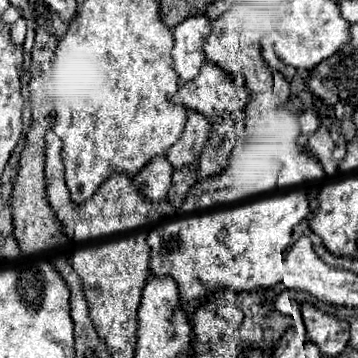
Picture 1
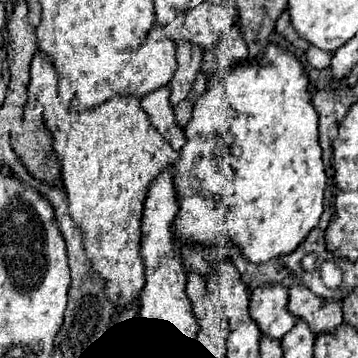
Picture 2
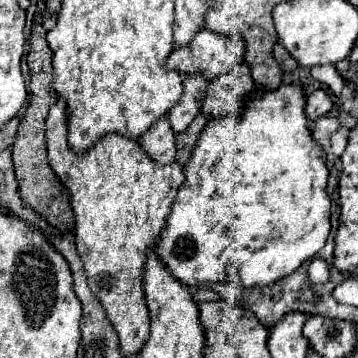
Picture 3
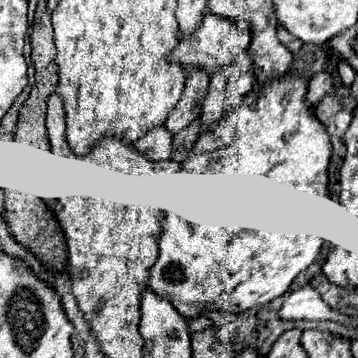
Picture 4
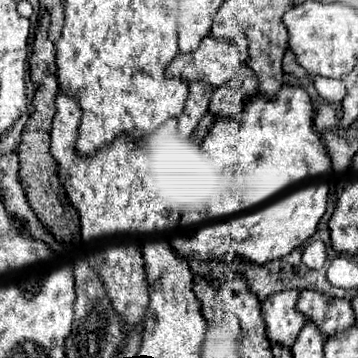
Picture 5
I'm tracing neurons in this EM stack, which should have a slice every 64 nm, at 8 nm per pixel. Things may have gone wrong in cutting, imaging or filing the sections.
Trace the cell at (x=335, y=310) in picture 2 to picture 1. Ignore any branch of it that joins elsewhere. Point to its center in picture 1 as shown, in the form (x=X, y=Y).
(x=332, y=335)

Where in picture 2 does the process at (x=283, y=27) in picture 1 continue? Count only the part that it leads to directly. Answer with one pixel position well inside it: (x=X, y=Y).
(x=326, y=14)

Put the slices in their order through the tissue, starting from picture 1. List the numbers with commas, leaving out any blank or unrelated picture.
1, 4, 3, 5, 2

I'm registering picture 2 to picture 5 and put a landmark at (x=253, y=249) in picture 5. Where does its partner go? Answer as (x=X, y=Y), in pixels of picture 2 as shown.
(x=245, y=252)

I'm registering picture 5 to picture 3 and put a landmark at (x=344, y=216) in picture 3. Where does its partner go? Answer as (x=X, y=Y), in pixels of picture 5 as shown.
(x=338, y=194)

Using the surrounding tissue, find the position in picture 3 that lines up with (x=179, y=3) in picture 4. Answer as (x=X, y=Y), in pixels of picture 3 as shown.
(x=174, y=22)

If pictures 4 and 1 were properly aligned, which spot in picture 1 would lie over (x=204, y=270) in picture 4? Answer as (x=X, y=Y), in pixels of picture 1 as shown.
(x=208, y=237)

